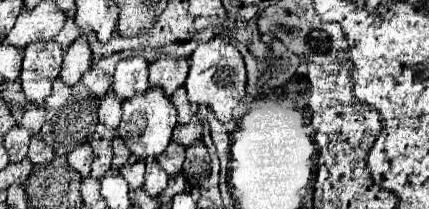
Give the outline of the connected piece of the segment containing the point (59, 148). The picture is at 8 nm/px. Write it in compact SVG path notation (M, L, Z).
M57 79L53 83L53 93L45 101L47 117L39 137L49 147L53 147L55 155L69 155L75 147L87 143L93 137L97 127L97 109L99 109L99 99L91 91L87 91L81 83L77 83L75 87L67 87Z

